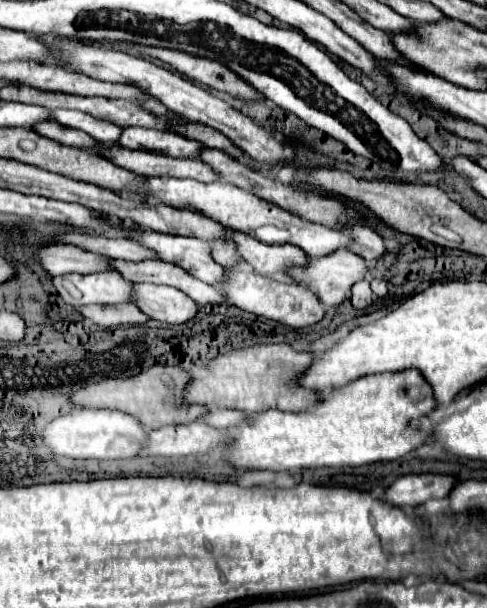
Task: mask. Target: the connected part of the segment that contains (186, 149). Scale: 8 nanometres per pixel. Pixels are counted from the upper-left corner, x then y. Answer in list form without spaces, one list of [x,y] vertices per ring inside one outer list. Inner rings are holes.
[[[125,127],[123,137],[119,139],[123,147],[155,151],[171,157],[187,157],[197,159],[197,151],[201,151],[201,143],[193,143],[193,139],[185,139],[183,135],[173,135],[171,131],[145,129],[145,127]]]

